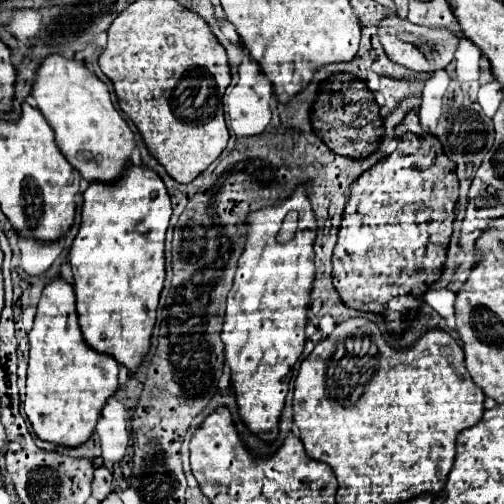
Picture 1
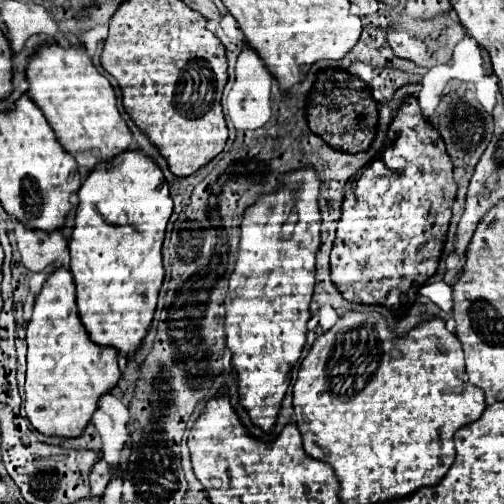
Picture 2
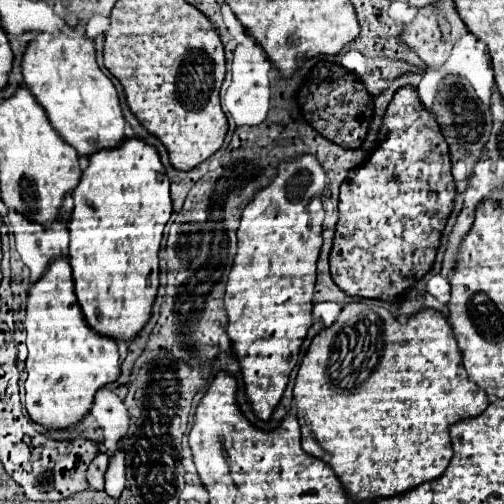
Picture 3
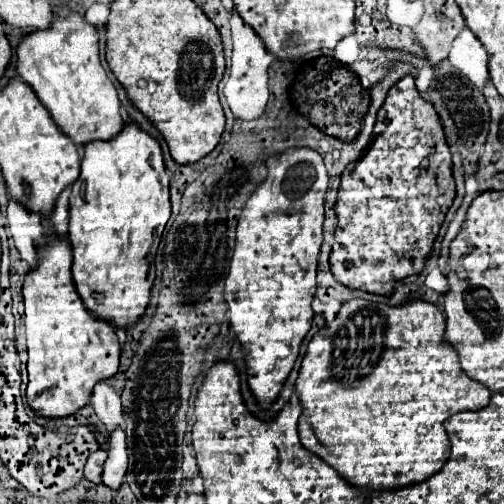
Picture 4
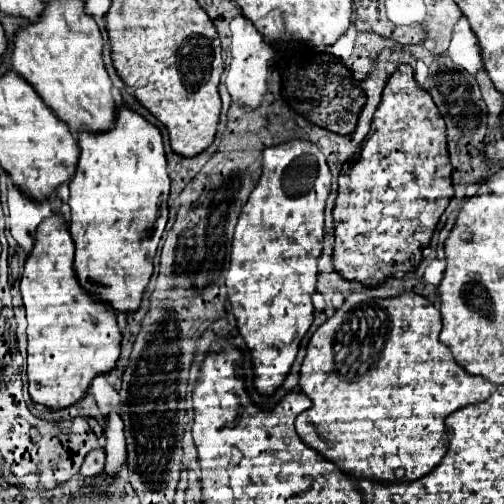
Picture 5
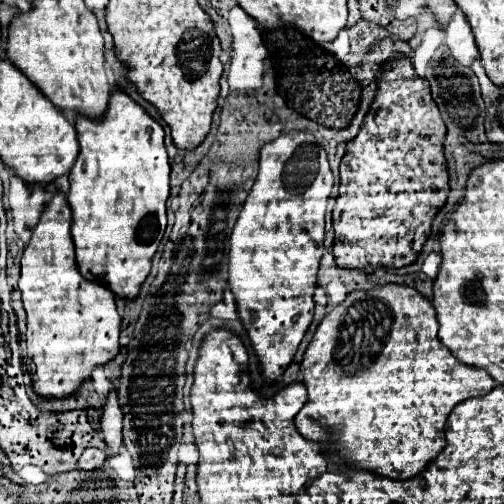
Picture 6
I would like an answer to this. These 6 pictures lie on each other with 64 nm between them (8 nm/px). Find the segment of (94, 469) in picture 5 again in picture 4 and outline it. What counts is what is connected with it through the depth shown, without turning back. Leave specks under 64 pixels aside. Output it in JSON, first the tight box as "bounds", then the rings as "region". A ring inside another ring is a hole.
{"bounds":[84,450,106,484],"region":[[[96,450],[88,456],[88,462],[86,462],[86,468],[84,468],[84,476],[98,484],[100,482],[100,472],[102,472],[102,466],[104,466],[104,460],[106,460],[106,450]]]}

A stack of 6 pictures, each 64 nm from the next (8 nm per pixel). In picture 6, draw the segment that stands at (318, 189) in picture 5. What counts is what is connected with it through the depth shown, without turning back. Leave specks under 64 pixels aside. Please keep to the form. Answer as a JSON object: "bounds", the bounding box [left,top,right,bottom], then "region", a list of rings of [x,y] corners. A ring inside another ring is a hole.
{"bounds":[228,132,334,382],"region":[[[288,132],[268,142],[260,150],[258,176],[248,192],[242,212],[230,236],[230,276],[228,284],[234,292],[238,312],[244,328],[250,334],[252,346],[260,358],[262,374],[274,382],[292,362],[304,332],[314,316],[314,288],[316,272],[324,252],[324,212],[334,186],[332,170],[324,148],[310,132]]]}

